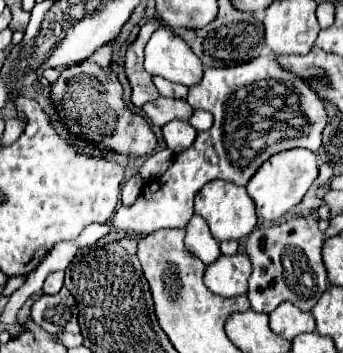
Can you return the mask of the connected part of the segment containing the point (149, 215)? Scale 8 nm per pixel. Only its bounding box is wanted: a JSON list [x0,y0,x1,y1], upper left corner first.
[113,53,327,235]

